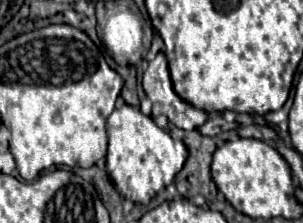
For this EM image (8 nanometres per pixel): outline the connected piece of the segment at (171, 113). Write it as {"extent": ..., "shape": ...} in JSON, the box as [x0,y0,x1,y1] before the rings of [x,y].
{"extent":[142,52,208,130],"shape":[[[162,52],[148,64],[142,78],[142,86],[146,96],[154,98],[154,118],[164,114],[174,126],[182,130],[196,130],[206,122],[208,114],[204,110],[196,110],[174,92],[172,82],[168,78],[168,60]]]}

